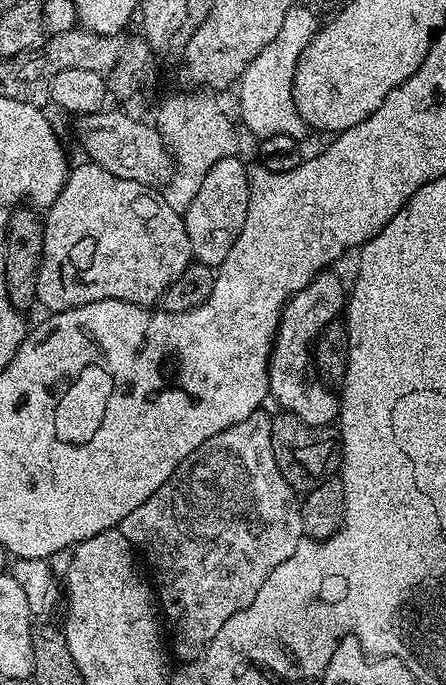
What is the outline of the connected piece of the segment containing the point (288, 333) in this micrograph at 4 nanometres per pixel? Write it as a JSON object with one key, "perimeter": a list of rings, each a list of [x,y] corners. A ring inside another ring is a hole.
{"perimeter":[[[332,270],[319,272],[305,288],[288,297],[288,303],[280,314],[280,325],[276,327],[276,339],[272,341],[272,355],[268,357],[271,399],[276,399],[283,411],[293,412],[301,422],[317,430],[324,430],[327,424],[335,425],[340,414],[337,393],[332,393],[323,379],[307,380],[304,377],[304,371],[308,366],[310,368],[310,353],[317,336],[346,308],[346,284],[334,273]]]}

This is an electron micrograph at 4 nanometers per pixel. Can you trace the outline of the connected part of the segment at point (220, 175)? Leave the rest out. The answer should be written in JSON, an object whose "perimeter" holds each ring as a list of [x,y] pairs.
{"perimeter":[[[234,155],[214,162],[194,202],[182,213],[195,263],[219,266],[230,254],[230,246],[234,246],[238,234],[242,234],[248,209],[248,168],[240,159]]]}

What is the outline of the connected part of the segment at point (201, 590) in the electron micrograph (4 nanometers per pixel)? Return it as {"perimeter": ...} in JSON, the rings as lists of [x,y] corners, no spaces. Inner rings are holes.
{"perimeter":[[[261,410],[250,414],[250,418],[242,418],[242,422],[238,422],[234,426],[214,434],[214,438],[202,442],[202,446],[198,446],[198,450],[194,450],[194,454],[187,456],[174,470],[174,474],[170,474],[170,478],[166,478],[166,482],[162,482],[162,486],[158,486],[158,490],[154,490],[154,494],[150,494],[150,498],[146,498],[146,502],[142,502],[142,506],[138,506],[138,510],[130,510],[130,514],[126,514],[126,518],[122,518],[122,522],[118,526],[119,532],[128,539],[133,549],[142,557],[143,563],[145,565],[148,563],[157,572],[154,584],[159,589],[158,604],[162,609],[163,619],[166,621],[166,632],[170,637],[171,651],[175,655],[177,652],[178,655],[184,656],[180,658],[195,658],[205,651],[209,647],[208,643],[211,641],[213,643],[217,639],[218,630],[222,630],[226,618],[234,618],[234,614],[238,614],[238,610],[246,610],[246,606],[250,606],[250,602],[254,602],[254,594],[258,594],[258,590],[262,590],[262,582],[266,582],[266,578],[274,570],[274,566],[286,562],[286,558],[290,558],[290,554],[294,554],[294,550],[298,550],[300,541],[305,539],[298,492],[297,489],[288,485],[286,478],[282,478],[282,470],[278,470],[278,462],[274,458],[274,450],[270,446],[272,416],[266,412]]]}

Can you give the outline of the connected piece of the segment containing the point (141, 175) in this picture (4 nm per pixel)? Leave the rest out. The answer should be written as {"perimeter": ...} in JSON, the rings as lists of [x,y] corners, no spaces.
{"perimeter":[[[88,112],[84,116],[76,116],[76,136],[84,147],[84,152],[91,163],[102,166],[102,170],[110,170],[110,174],[118,174],[118,178],[130,178],[130,182],[142,182],[153,186],[167,185],[172,177],[172,153],[164,139],[160,137],[160,129],[151,123],[143,124],[124,112]]]}

